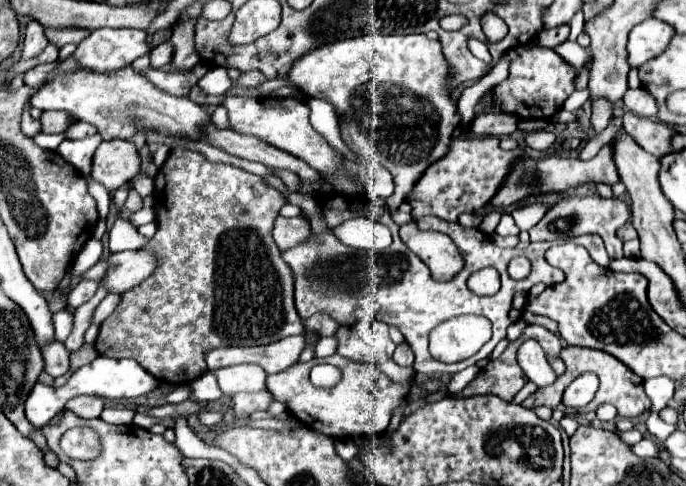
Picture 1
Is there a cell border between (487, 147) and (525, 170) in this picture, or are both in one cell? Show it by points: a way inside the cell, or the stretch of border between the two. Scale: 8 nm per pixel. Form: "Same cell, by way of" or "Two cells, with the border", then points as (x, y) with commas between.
Two cells, with the border (487, 208), (491, 198), (501, 187), (502, 181), (509, 175), (514, 163), (520, 158), (525, 158), (525, 156)

